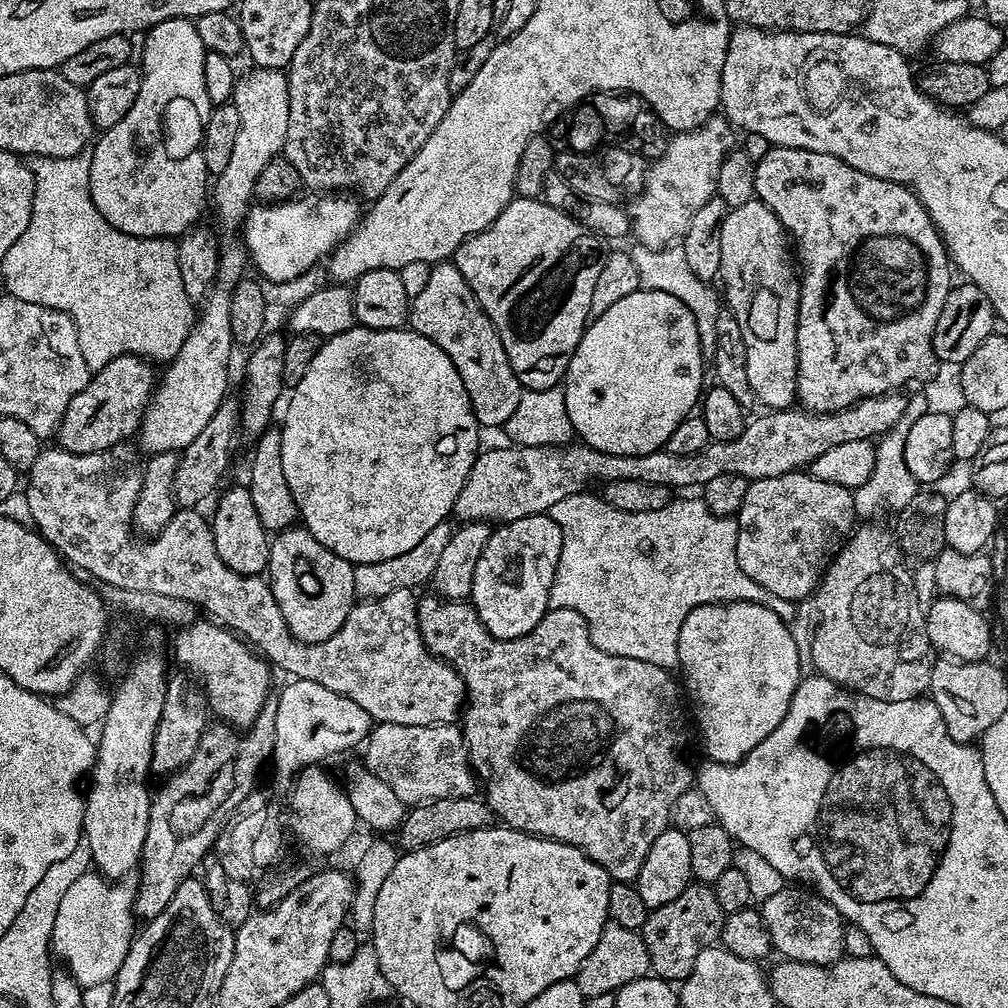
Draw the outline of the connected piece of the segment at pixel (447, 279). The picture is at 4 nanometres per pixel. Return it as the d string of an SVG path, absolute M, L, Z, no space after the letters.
M441 262L432 265L430 278L418 295L411 297L408 309L408 324L413 332L430 338L454 362L466 386L470 406L481 429L499 429L518 410L518 398L522 391L518 378L506 358L502 338L482 310L478 298L470 290L466 278L458 270L455 262Z

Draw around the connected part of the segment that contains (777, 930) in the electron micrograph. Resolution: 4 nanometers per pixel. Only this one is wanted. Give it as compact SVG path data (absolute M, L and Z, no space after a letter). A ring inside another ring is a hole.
M786 886L762 901L758 908L773 949L785 960L807 964L835 964L844 956L842 930L846 923L840 911L815 891L800 886Z

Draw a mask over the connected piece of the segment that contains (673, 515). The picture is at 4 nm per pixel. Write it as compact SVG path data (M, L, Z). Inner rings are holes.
M585 490L578 496L562 498L551 510L551 518L558 522L562 530L562 554L558 558L558 570L554 574L554 586L550 586L550 598L548 599L549 608L569 608L578 610L582 618L588 623L590 638L594 646L606 650L606 654L614 654L622 658L638 658L642 662L654 662L654 666L662 666L669 670L675 669L680 663L678 658L678 630L682 630L682 622L686 622L686 614L703 604L729 604L735 600L754 600L759 601L765 595L764 588L754 582L754 578L746 578L742 574L742 566L738 566L736 557L736 530L737 521L731 516L716 516L704 505L703 499L696 500L676 500L669 499L662 510L653 512L627 512L618 510L610 506L603 495L596 494L591 496L591 491Z

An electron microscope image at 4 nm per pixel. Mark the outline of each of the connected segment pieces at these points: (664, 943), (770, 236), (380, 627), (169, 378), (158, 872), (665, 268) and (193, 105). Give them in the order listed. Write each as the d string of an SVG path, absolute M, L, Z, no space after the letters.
M699 882L689 884L674 902L649 911L642 929L644 945L648 948L651 971L661 980L683 982L694 970L694 962L704 948L713 947L719 941L726 913L718 906L718 898L711 886Z
M753 198L746 206L731 209L720 227L722 238L722 262L720 276L724 280L722 296L731 309L746 342L746 374L750 374L750 386L757 401L768 410L788 410L796 400L796 371L798 370L798 346L796 323L800 309L800 280L790 251L790 236L782 222L761 200Z
M59 446L51 447L41 450L37 461L26 472L26 493L35 531L73 569L81 568L76 570L81 573L89 572L94 581L122 587L124 590L150 590L151 593L170 595L171 598L182 598L196 604L213 621L247 641L269 665L277 664L282 671L289 672L289 677L318 682L318 686L326 686L326 690L334 690L334 694L342 694L350 698L350 702L358 702L358 706L362 706L362 710L366 710L373 721L398 726L430 726L456 724L461 719L462 709L466 704L464 680L448 661L439 660L424 644L420 620L416 616L418 600L413 589L394 590L377 600L361 599L352 605L346 622L342 622L342 626L337 632L330 634L330 638L326 638L321 644L304 644L290 634L267 579L260 576L240 576L230 570L222 562L222 558L218 558L211 523L205 517L203 520L195 507L180 508L157 536L145 539L145 544L136 548L135 542L128 537L128 532L132 528L132 511L141 469L132 464L116 468L116 460L111 451L74 454Z
M225 243L220 250L220 259L216 270L216 280L202 301L204 313L199 313L193 323L182 350L174 359L167 361L164 377L159 377L140 421L138 437L145 453L174 452L190 445L198 434L205 429L214 412L229 395L228 359L232 356L234 341L230 330L230 298L234 286L245 279L244 267L249 267L250 257L239 243Z
M269 698L262 706L258 718L252 723L251 728L243 733L239 740L237 733L231 727L209 727L200 740L198 750L194 758L178 772L173 772L167 777L168 780L151 797L148 805L148 825L146 826L146 842L144 853L140 855L138 873L140 872L140 884L135 885L136 903L134 911L141 921L147 922L154 919L174 898L174 890L183 880L189 879L192 872L205 863L206 857L215 849L218 834L224 828L224 822L232 815L234 806L242 802L257 787L256 775L260 767L266 765L272 759L274 750L274 718L276 717L275 699Z
M636 246L631 249L631 254L634 258L634 266L638 266L641 289L670 294L674 298L678 298L678 302L682 302L686 306L686 310L690 310L690 314L694 314L694 322L698 326L700 335L700 348L704 351L705 357L711 358L714 354L714 342L718 330L718 314L722 309L722 300L717 289L715 292L709 281L695 277L690 271L683 247L645 248Z
M183 16L166 22L158 22L153 28L149 28L147 32L143 33L142 40L144 40L144 53L141 54L140 60L138 56L138 67L142 75L140 77L140 89L134 98L134 106L130 106L130 110L126 110L122 122L114 122L114 126L105 128L99 133L100 141L97 142L96 149L90 152L88 161L88 185L94 206L98 206L98 214L102 214L102 218L106 218L106 222L110 222L110 226L138 238L154 238L155 236L179 238L199 221L196 219L203 214L204 207L209 207L210 204L210 177L200 149L200 144L204 141L204 122L214 107L206 94L206 82L204 81L206 49L202 38L198 38L195 23Z

